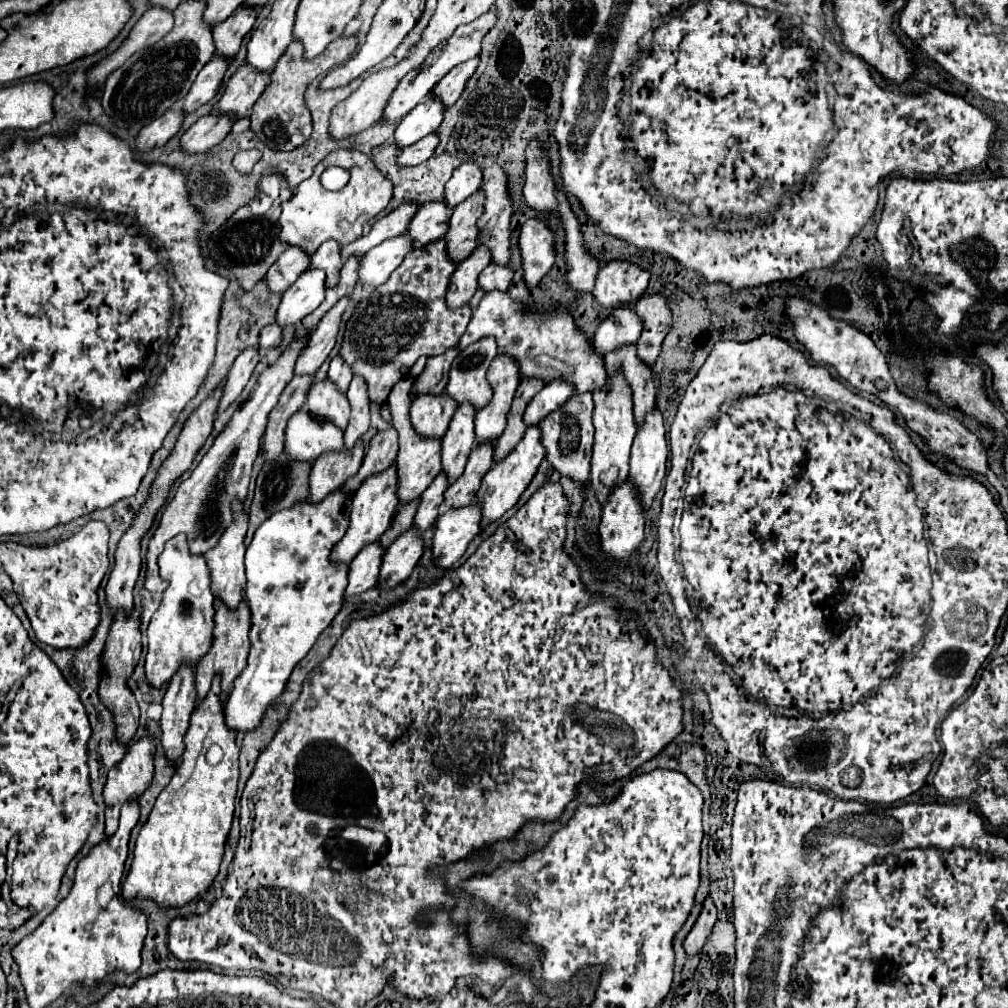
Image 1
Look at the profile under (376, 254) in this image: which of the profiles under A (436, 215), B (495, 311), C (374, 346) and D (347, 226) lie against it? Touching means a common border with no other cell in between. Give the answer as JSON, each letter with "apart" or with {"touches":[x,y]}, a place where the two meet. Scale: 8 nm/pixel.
{"A":{"touches":[410,238]},"B":"apart","C":{"touches":[394,270]},"D":"apart"}

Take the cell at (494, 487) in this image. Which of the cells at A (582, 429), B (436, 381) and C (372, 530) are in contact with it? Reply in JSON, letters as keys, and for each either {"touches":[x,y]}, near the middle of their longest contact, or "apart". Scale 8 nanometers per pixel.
{"A":{"touches":[541,441]},"B":"apart","C":"apart"}

